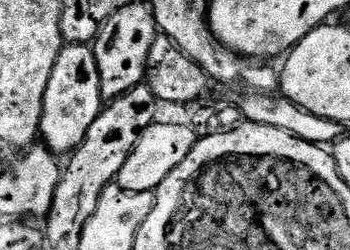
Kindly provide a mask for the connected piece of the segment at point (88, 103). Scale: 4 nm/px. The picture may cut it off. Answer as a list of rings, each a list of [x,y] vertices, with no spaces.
[[[63,44],[60,55],[56,59],[56,67],[52,67],[52,79],[48,79],[48,91],[44,95],[42,104],[40,137],[46,148],[53,149],[58,155],[73,153],[84,139],[88,127],[92,127],[92,123],[96,123],[103,104],[104,98],[100,91],[100,67],[96,67],[96,55],[93,48],[90,45]]]

